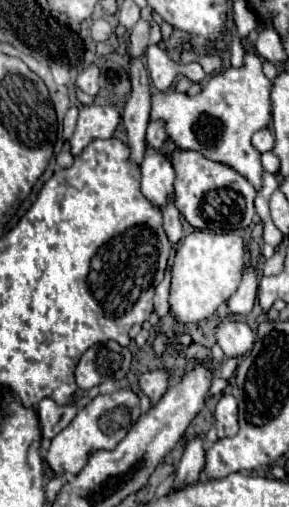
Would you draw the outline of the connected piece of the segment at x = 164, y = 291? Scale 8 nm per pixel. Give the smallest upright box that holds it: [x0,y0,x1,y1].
[154,270,170,316]

